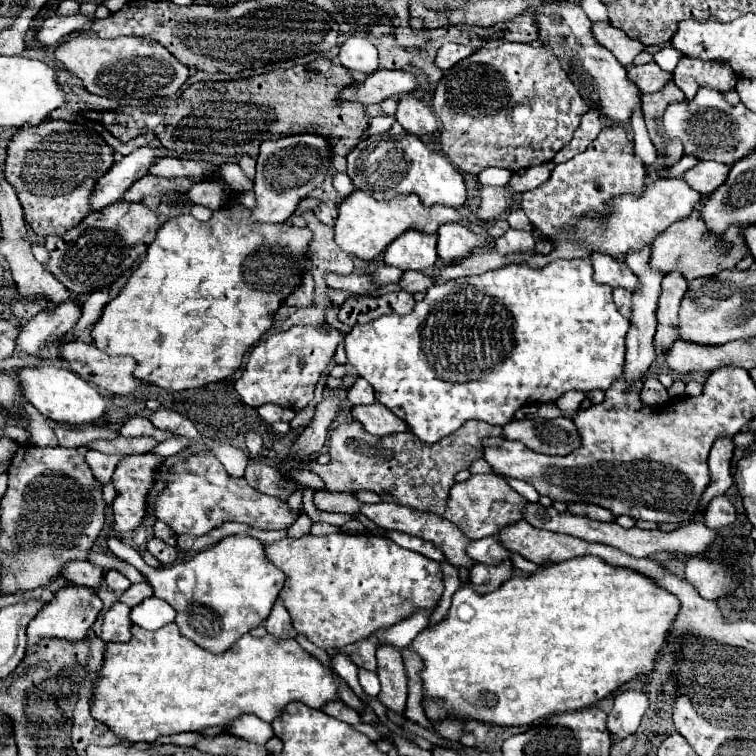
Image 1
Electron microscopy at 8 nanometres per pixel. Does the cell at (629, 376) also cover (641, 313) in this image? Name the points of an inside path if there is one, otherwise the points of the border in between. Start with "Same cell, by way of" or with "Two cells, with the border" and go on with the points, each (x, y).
Same cell, by way of (641, 360)

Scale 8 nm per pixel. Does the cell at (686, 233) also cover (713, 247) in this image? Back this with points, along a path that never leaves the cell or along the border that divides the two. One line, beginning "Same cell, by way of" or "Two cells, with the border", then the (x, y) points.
Same cell, by way of (707, 245)

